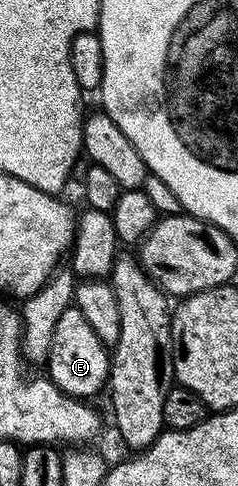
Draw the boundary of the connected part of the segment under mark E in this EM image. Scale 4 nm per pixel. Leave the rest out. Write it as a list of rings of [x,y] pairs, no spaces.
[[[71,307],[60,315],[56,322],[56,331],[52,334],[52,347],[50,356],[46,358],[44,365],[48,370],[48,376],[55,387],[69,397],[90,399],[93,393],[98,393],[107,388],[110,379],[110,359],[108,346],[92,331],[88,319],[76,307]]]

